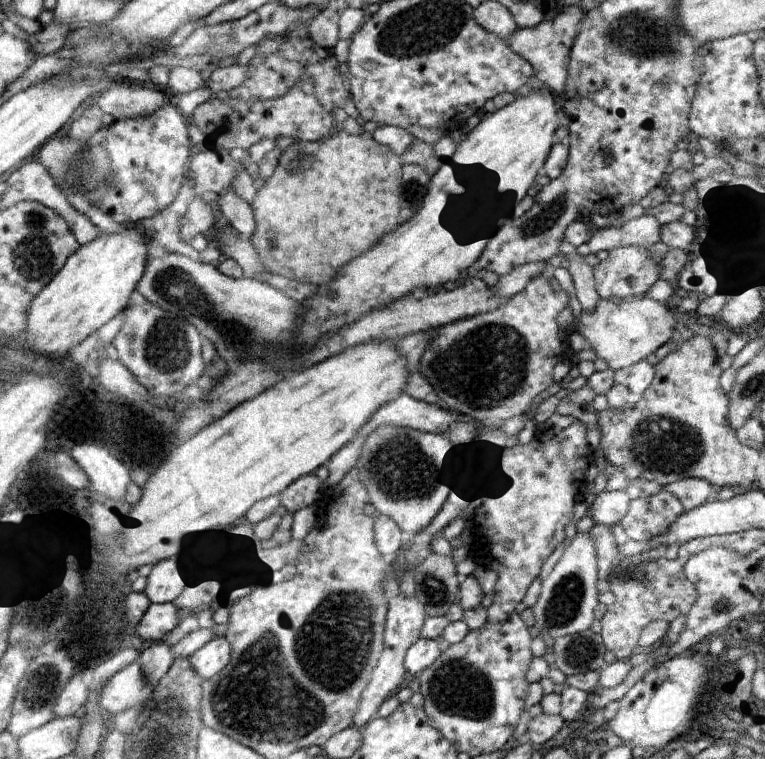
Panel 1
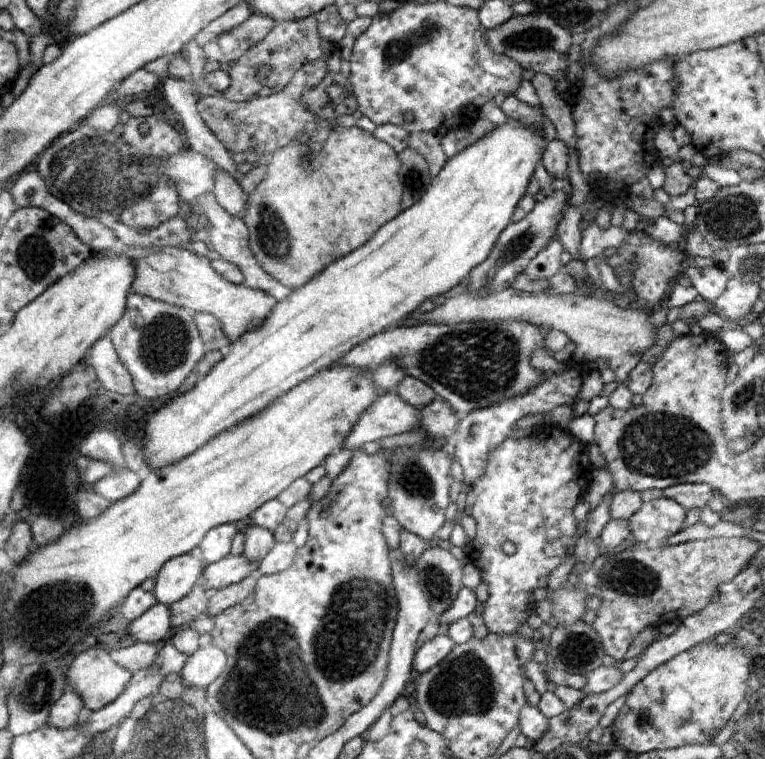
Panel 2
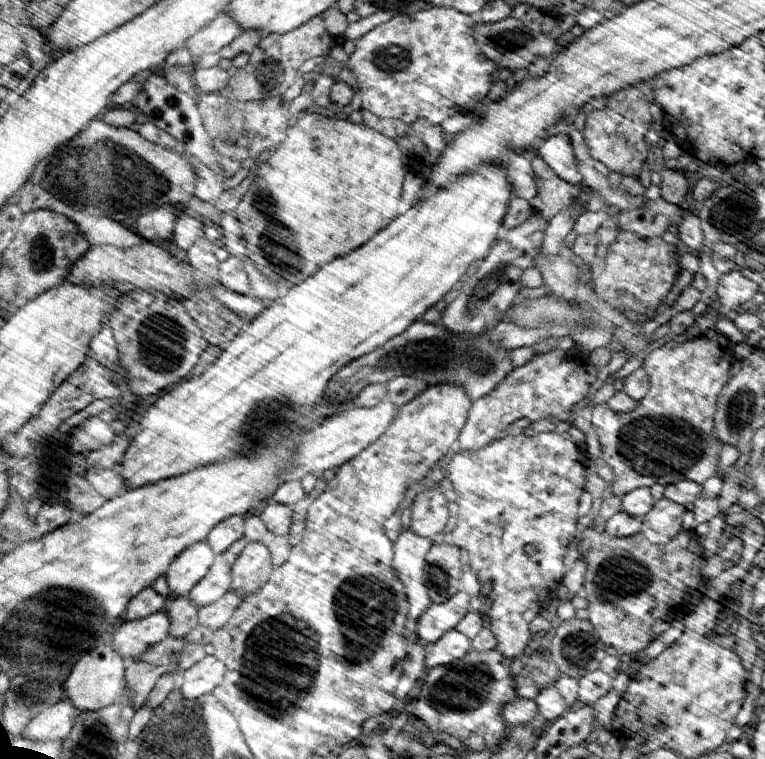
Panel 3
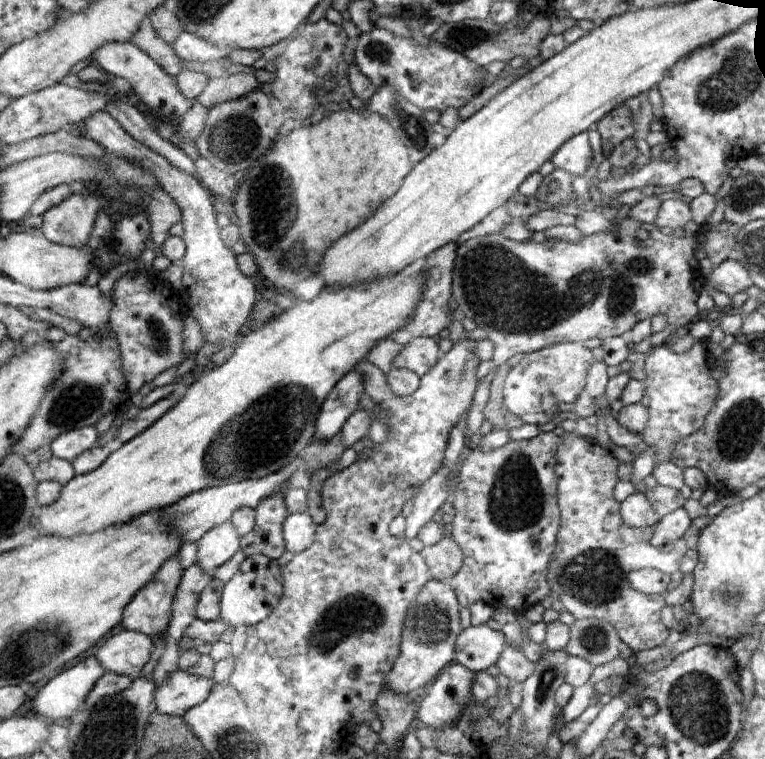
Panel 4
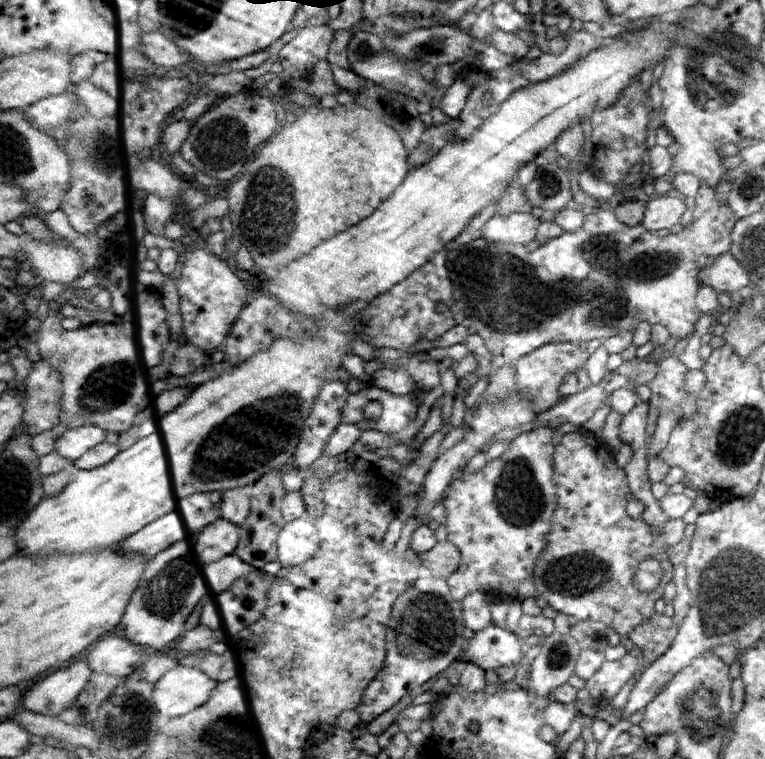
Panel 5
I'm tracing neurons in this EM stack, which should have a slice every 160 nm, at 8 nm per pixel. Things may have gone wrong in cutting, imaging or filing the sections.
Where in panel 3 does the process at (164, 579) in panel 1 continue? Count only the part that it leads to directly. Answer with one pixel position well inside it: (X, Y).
(193, 565)

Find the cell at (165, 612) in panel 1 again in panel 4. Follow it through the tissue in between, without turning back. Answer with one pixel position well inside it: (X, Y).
(127, 654)

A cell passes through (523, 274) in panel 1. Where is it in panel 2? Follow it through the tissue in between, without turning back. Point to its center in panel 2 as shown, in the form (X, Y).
(547, 264)

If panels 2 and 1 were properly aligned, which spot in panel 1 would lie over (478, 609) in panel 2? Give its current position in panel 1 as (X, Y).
(478, 609)

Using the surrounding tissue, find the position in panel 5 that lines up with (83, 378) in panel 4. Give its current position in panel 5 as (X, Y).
(98, 375)

